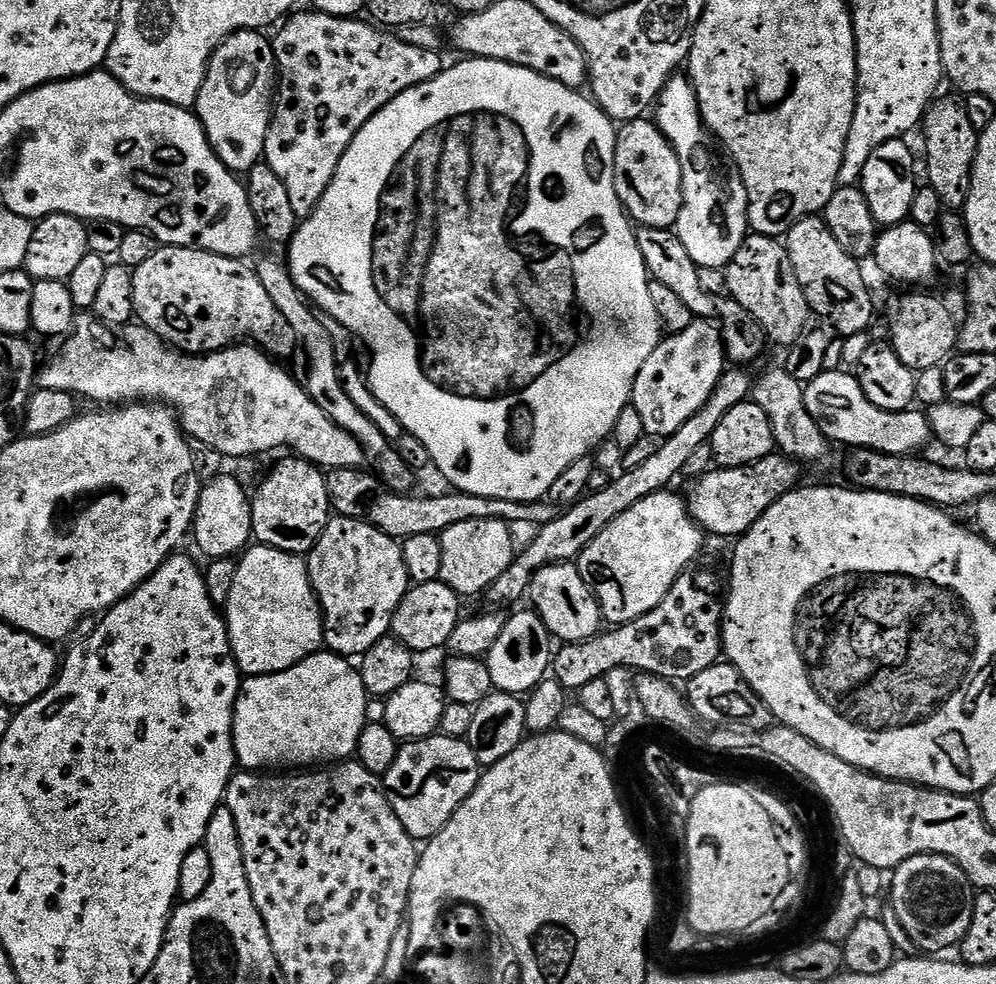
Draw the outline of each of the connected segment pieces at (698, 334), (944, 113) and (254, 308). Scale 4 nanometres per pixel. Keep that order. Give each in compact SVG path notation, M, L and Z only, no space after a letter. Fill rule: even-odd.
M696 318L690 326L686 326L686 330L673 332L667 338L661 339L658 348L652 350L650 358L636 375L630 401L641 415L645 433L661 438L667 438L678 430L682 430L682 426L686 426L686 422L690 422L690 418L694 418L694 414L698 414L698 410L706 406L726 371L724 337L715 323Z
M933 99L926 113L926 127L923 129L924 160L928 163L927 187L932 188L941 200L943 207L950 210L963 209L968 201L972 185L972 167L978 154L980 132L970 123L963 103L956 100ZM928 124L928 129L927 128Z
M157 247L154 258L142 262L142 266L132 272L135 319L173 348L189 354L215 352L229 347L230 342L241 338L271 350L277 357L284 356L287 352L295 353L298 341L294 330L286 326L286 320L282 318L282 314L278 314L274 302L270 302L270 294L266 294L266 286L262 286L256 276L255 267L248 265L247 268L244 264L247 263L235 256L219 256L200 248Z

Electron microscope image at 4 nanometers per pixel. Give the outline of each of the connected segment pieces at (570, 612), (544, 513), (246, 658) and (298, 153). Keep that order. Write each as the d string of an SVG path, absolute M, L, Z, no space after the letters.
M575 563L551 564L534 574L530 589L531 607L541 616L546 627L557 641L577 644L597 635L602 628L602 613L596 594L582 578Z
M334 468L327 473L329 502L336 516L361 520L385 532L397 542L414 538L414 534L439 534L458 522L471 520L506 520L513 525L536 524L543 526L554 522L558 515L557 505L544 500L531 504L510 502L506 498L482 498L478 494L466 494L447 490L441 496L416 496L406 492L392 492L371 471L359 468Z
M257 543L239 559L228 594L226 623L236 664L245 677L280 673L323 647L323 612L309 581L307 561L292 554Z
M307 11L289 15L279 25L280 33L272 40L272 49L276 52L278 91L274 96L272 125L266 134L263 158L263 163L286 186L297 218L307 218L316 211L334 178L338 162L346 154L358 130L362 130L378 110L398 98L398 94L434 79L442 71L439 51L408 45L391 31L372 22L363 24L360 18Z

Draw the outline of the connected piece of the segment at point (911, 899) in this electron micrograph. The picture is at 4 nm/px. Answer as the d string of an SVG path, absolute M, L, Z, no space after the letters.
M915 856L902 862L891 873L890 892L891 888L891 915L902 922L921 953L940 954L943 948L955 949L970 930L978 892L948 856Z

